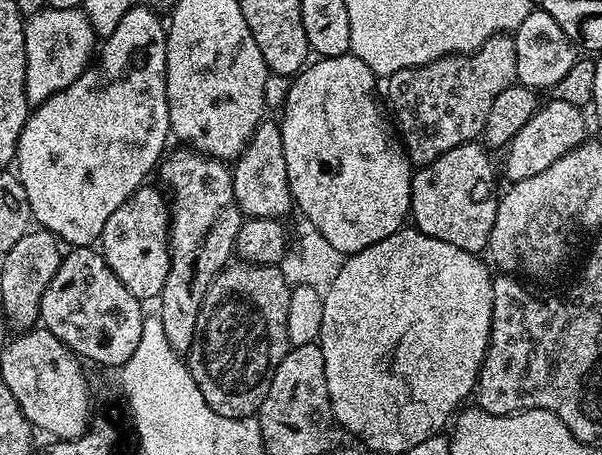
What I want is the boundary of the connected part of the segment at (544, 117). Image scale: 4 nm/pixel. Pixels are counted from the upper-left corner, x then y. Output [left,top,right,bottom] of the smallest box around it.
[505,99,586,184]

